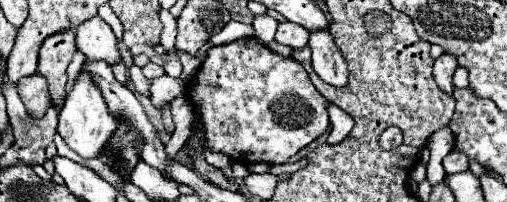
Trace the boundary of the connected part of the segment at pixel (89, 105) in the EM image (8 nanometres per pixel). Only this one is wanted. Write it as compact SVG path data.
M80 70L64 108L60 110L60 124L58 124L58 134L64 138L64 142L78 152L82 158L96 158L102 152L102 146L106 140L114 134L116 130L116 120L110 114L106 100L98 88L98 84L92 80L92 74L86 70Z

